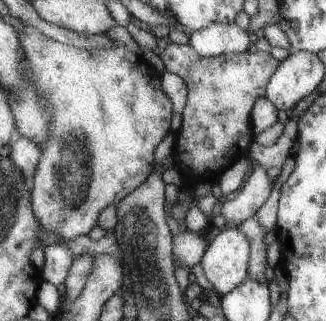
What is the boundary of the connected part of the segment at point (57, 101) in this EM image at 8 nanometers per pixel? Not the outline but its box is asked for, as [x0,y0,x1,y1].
[20,22,174,246]

